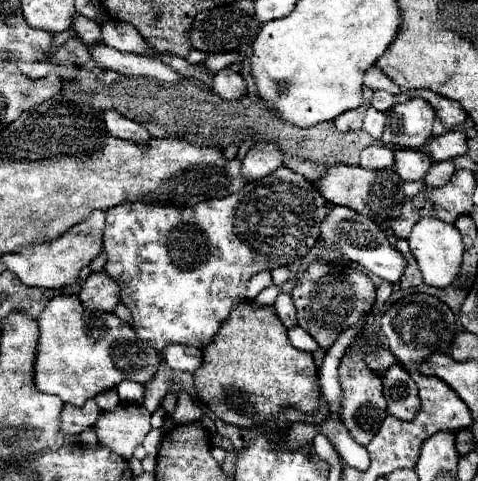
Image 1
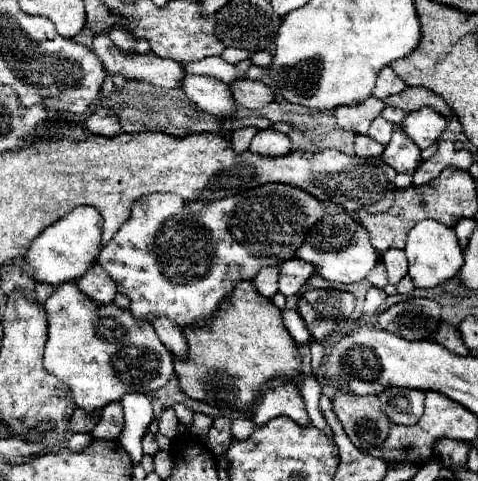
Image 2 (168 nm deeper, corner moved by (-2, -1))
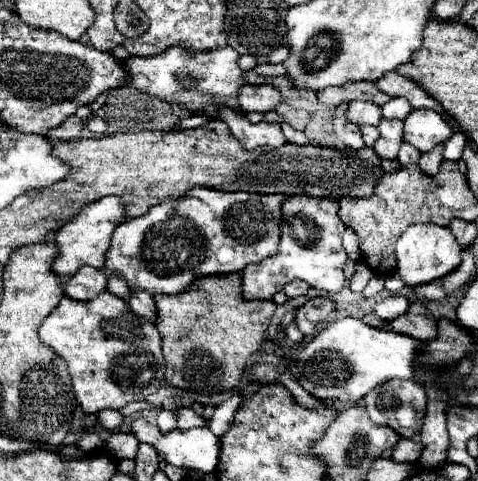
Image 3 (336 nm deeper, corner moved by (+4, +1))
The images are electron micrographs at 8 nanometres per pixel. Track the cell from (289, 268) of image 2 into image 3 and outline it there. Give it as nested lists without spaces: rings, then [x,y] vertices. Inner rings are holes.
[[[296,279],[296,281],[292,281],[290,285],[286,285],[286,289],[284,289],[284,293],[288,295],[288,297],[302,297],[302,295],[306,295],[308,293],[308,289],[310,289],[310,285],[306,285],[306,281],[300,281],[300,279]]]

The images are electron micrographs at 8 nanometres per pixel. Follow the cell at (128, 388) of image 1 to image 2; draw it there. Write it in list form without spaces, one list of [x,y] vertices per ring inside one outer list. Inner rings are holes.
[[[126,393],[122,397],[122,407],[124,407],[124,431],[120,445],[128,451],[134,463],[140,463],[142,459],[142,437],[148,431],[150,421],[154,419],[150,399],[142,393]]]

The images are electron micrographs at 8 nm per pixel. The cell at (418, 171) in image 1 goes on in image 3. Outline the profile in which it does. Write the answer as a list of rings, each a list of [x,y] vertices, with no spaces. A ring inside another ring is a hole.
[[[382,119],[378,125],[380,137],[374,143],[374,151],[380,159],[396,159],[398,147],[402,143],[402,127],[404,123],[400,119]]]

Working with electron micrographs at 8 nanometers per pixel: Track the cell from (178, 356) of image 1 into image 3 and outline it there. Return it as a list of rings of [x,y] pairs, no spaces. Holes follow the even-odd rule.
[[[132,291],[130,299],[128,299],[130,309],[138,315],[138,317],[148,317],[148,321],[154,323],[154,313],[156,313],[156,305],[150,293],[146,291]]]

